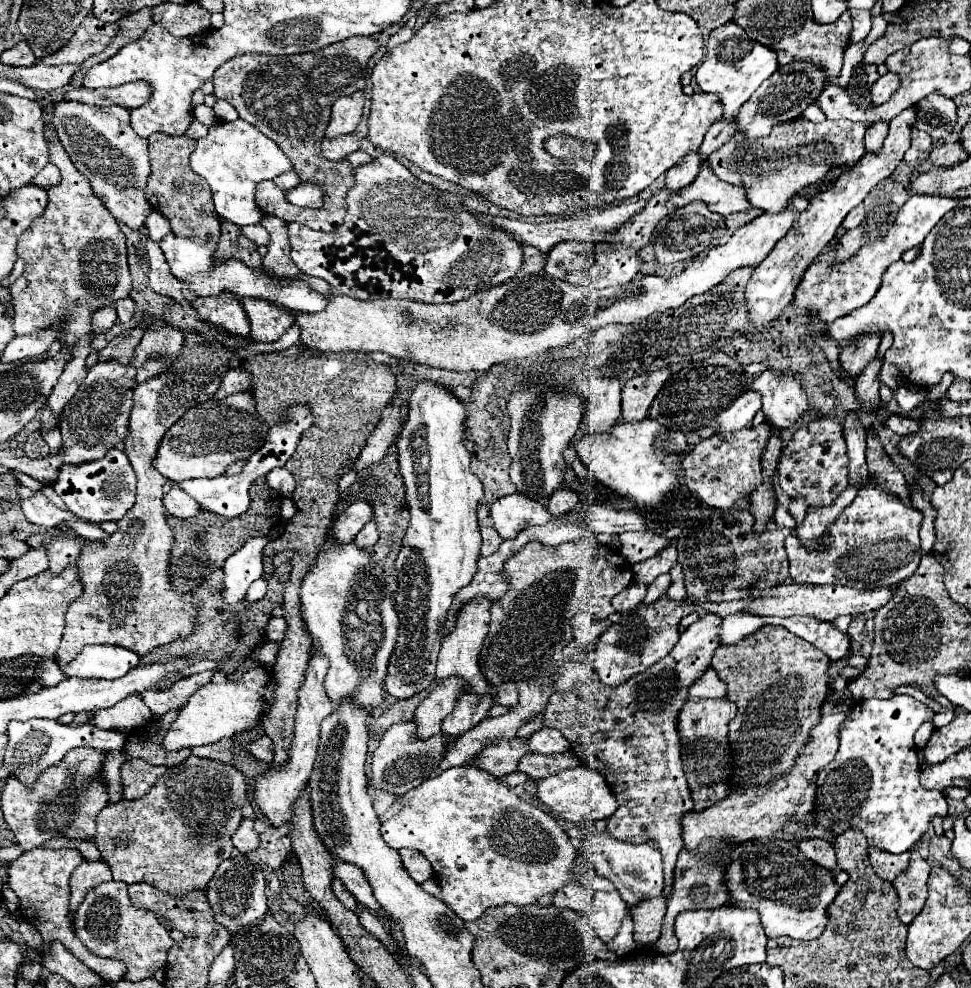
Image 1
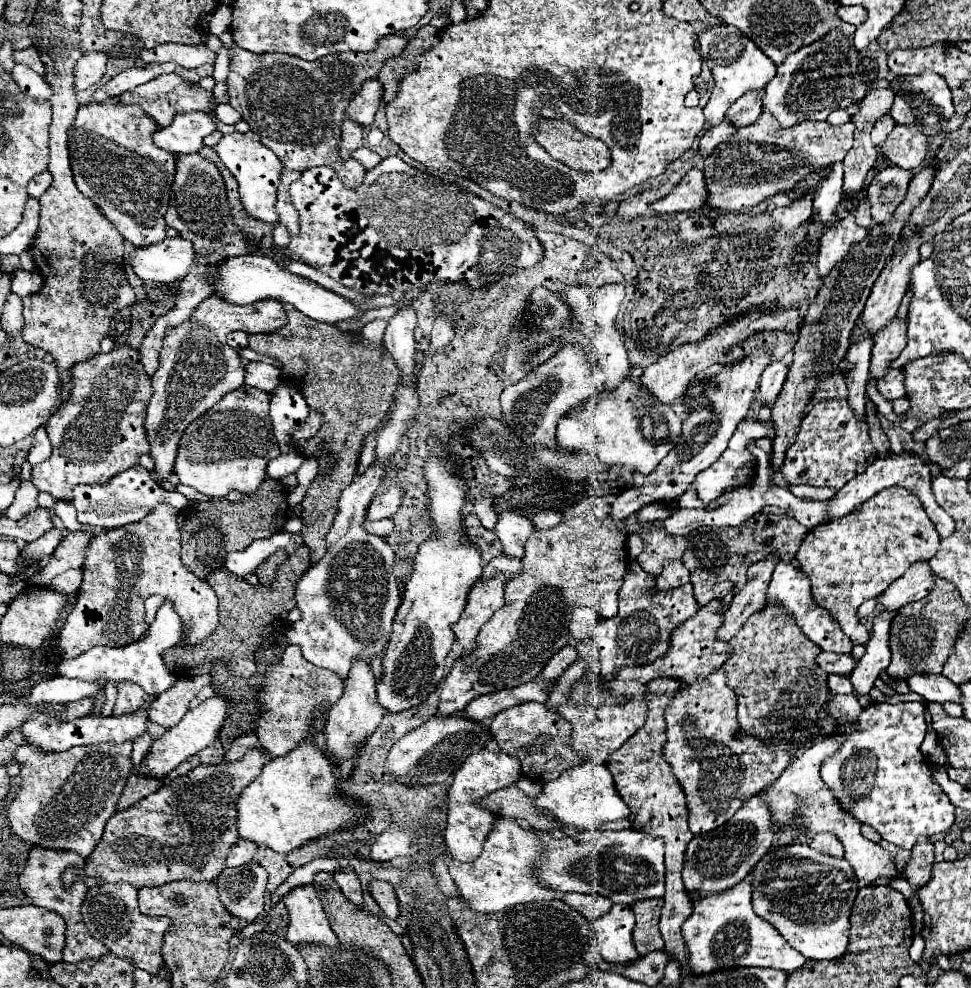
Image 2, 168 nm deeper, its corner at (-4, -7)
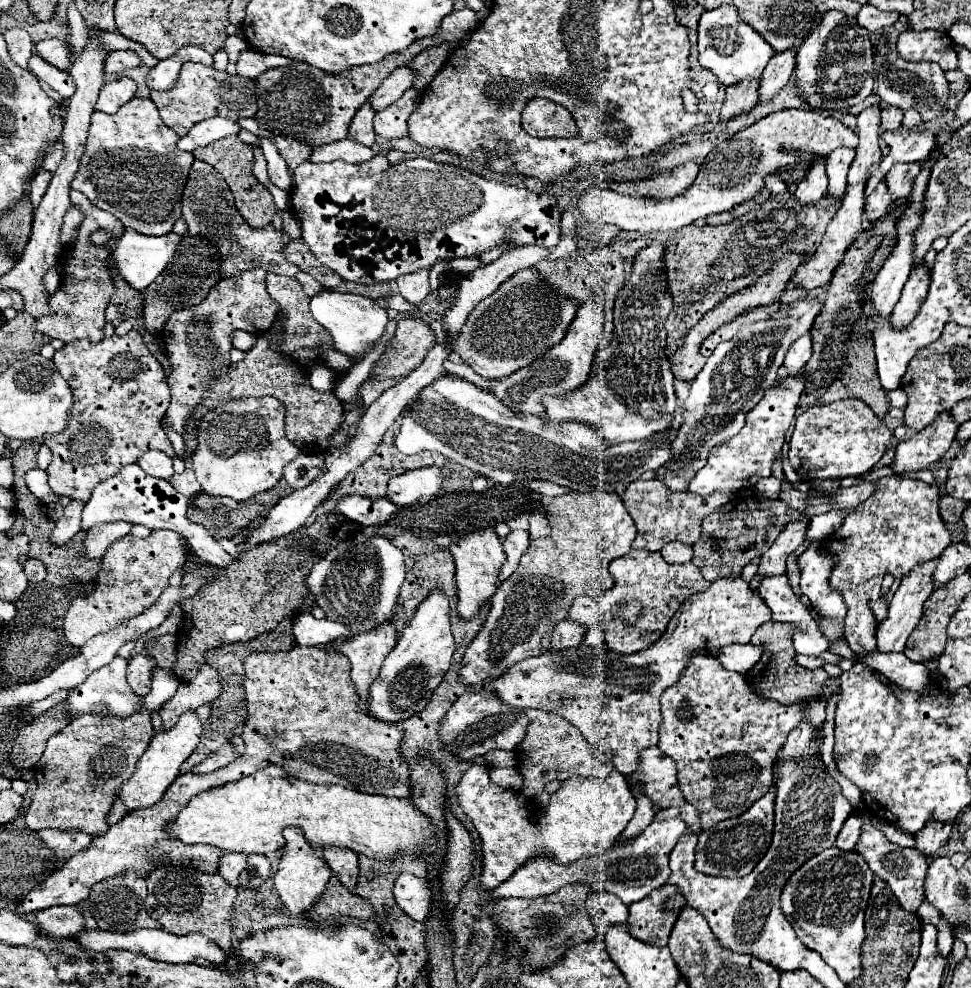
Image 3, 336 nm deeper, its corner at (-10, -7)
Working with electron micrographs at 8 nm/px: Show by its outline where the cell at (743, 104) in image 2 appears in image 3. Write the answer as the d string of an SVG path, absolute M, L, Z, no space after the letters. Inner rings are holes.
M785 50L783 54L773 54L761 76L759 100L769 102L791 78L795 70L795 50Z

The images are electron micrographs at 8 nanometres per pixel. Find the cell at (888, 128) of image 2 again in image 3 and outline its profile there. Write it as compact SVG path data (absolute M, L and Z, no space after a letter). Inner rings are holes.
M885 106L881 110L881 128L883 130L899 130L901 128L901 120L903 120L903 112L895 106Z

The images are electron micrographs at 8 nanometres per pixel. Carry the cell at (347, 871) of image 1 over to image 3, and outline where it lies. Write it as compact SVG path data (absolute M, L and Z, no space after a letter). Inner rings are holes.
M401 874L395 882L393 894L397 904L413 920L425 920L429 916L433 904L433 892L431 884L425 878L417 878L413 874Z

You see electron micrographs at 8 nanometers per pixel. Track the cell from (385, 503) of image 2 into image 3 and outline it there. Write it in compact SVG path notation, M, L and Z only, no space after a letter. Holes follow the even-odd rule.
M437 466L407 470L389 480L387 498L399 506L409 506L421 498L433 498L441 490L441 482L443 474Z

